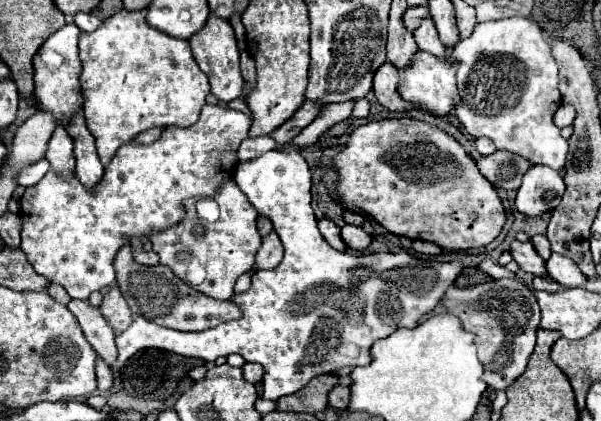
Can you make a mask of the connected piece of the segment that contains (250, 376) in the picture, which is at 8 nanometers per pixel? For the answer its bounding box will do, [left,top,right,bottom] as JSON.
[243,363,263,383]

